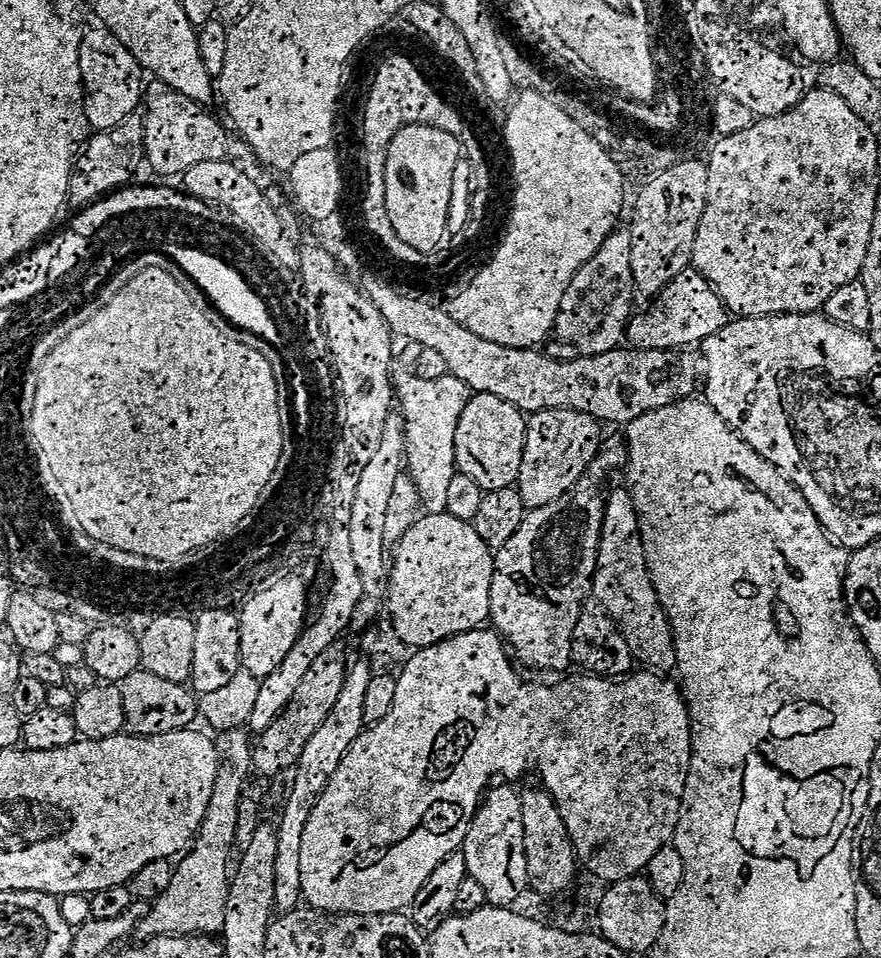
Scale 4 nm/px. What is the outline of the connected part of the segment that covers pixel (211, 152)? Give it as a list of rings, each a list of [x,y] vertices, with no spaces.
[[[153,79],[147,85],[142,101],[142,152],[154,171],[180,178],[201,162],[218,162],[229,155],[228,132],[208,111],[161,80]]]

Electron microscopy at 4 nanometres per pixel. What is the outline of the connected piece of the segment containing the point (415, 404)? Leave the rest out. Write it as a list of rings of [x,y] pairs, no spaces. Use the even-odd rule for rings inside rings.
[[[409,374],[398,384],[398,400],[404,403],[404,420],[408,423],[408,444],[420,452],[444,452],[452,448],[462,418],[470,399],[470,389],[451,374],[437,380],[424,380],[423,377]]]

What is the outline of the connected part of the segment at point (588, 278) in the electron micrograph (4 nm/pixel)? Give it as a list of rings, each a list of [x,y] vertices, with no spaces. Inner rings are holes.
[[[617,230],[606,238],[604,245],[574,274],[566,294],[562,294],[560,309],[554,325],[555,335],[561,336],[582,356],[597,356],[621,347],[625,343],[628,322],[634,315],[632,296],[632,267],[630,266],[630,250],[632,249],[632,233],[628,230]]]

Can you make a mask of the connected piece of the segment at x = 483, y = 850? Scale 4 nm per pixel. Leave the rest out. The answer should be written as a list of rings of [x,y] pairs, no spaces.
[[[512,788],[491,789],[477,811],[462,855],[468,862],[471,883],[484,888],[487,903],[494,908],[512,908],[520,896],[520,887],[529,883],[527,876],[526,830],[523,828],[523,799]]]

